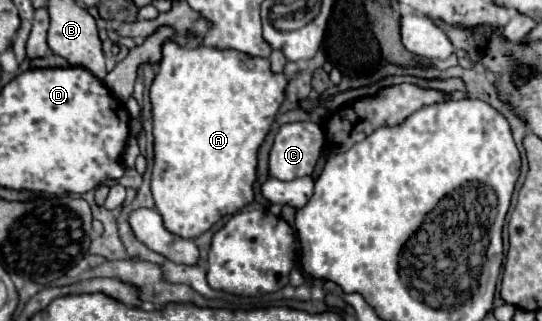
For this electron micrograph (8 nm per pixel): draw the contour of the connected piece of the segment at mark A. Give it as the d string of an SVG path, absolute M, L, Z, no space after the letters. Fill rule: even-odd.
M174 39L164 41L162 59L150 87L156 153L152 169L152 195L156 211L162 215L170 233L196 239L224 215L238 213L254 199L252 185L256 181L256 153L284 99L286 83L288 79L282 73L274 75L270 71L268 59L206 45L186 49L186 43L178 43Z

